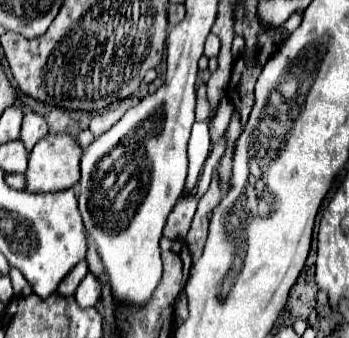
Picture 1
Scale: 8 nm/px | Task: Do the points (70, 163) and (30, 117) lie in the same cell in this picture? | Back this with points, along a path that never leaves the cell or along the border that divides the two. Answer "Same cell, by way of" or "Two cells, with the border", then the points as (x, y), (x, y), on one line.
Two cells, with the border (29, 152), (32, 151), (34, 145), (36, 145), (38, 141), (41, 141), (44, 137), (46, 137), (47, 134), (49, 134)

